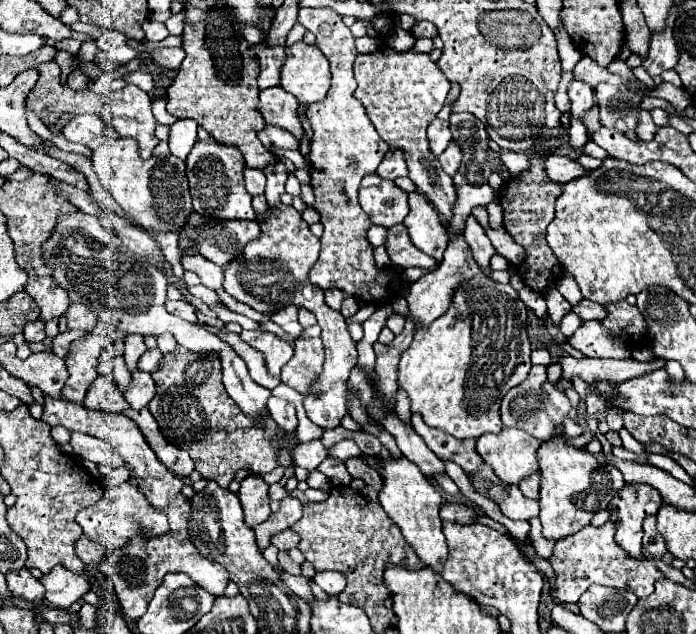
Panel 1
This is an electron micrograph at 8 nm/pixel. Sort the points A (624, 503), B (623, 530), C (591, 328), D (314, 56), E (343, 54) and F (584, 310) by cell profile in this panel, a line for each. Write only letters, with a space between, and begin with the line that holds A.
A B
C
D
E
F

